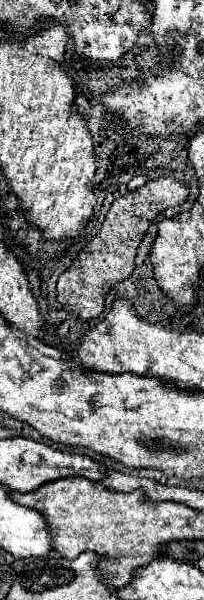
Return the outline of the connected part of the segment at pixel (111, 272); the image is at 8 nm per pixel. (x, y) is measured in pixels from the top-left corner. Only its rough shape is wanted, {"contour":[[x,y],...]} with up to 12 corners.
{"contour":[[178,180],[114,200],[98,236],[58,278],[58,302],[98,318],[132,274],[152,220],[184,204]]}

